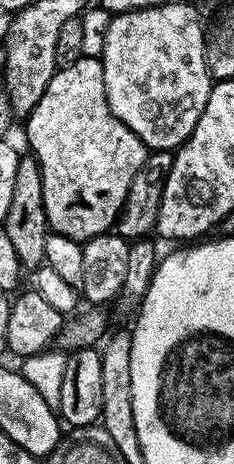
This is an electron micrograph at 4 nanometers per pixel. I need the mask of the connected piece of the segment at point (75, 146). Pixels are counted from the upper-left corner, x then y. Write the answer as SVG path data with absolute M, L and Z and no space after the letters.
M83 55L74 66L57 68L26 124L29 149L42 174L49 229L81 242L109 231L149 149L110 110L103 59Z

